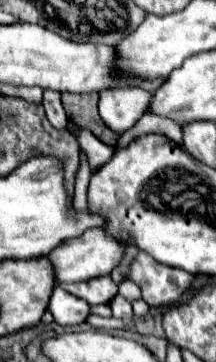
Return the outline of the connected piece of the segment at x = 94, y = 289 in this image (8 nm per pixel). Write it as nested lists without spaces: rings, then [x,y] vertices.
[[[96,277],[80,283],[62,283],[62,287],[90,305],[110,303],[118,293],[118,285],[110,277]]]

